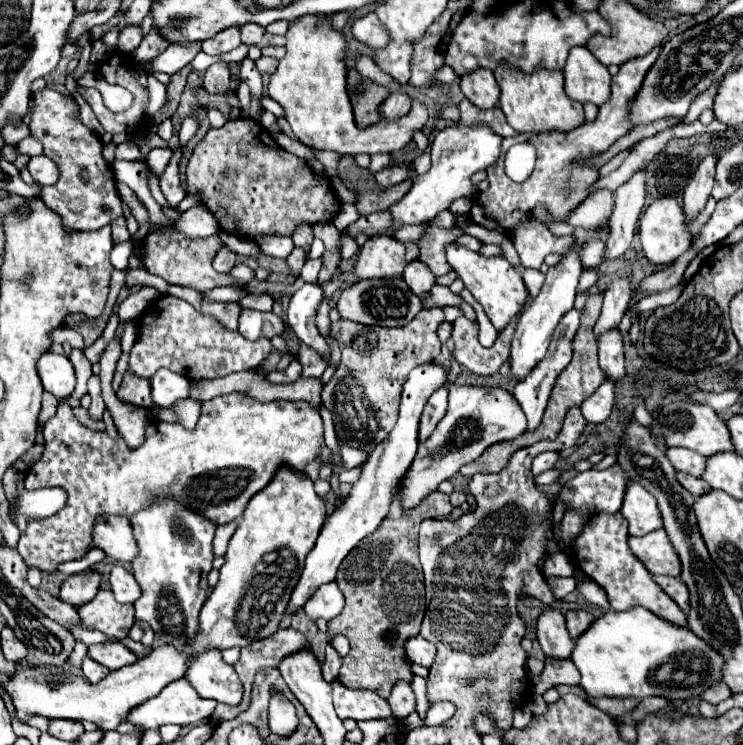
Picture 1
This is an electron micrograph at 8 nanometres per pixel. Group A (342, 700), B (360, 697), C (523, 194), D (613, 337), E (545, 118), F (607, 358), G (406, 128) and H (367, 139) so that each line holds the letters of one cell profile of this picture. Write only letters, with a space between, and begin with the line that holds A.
A B
C
D F
E
G H

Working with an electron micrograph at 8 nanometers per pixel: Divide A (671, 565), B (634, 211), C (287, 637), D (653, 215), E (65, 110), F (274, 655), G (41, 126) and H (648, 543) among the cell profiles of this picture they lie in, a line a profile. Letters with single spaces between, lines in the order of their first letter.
A H
B
C F
D
E G

